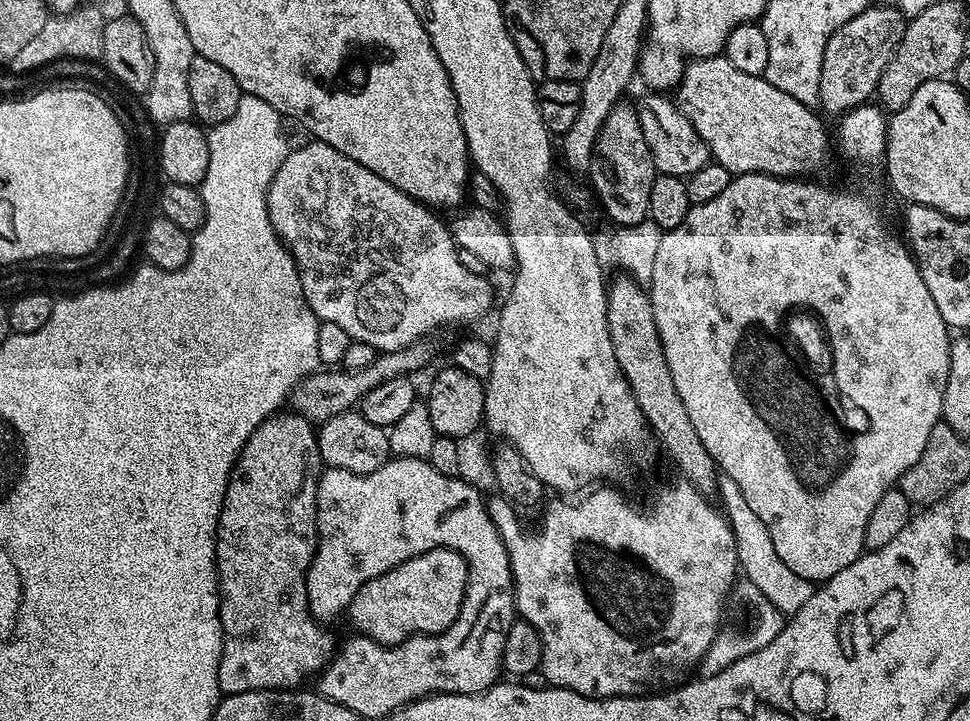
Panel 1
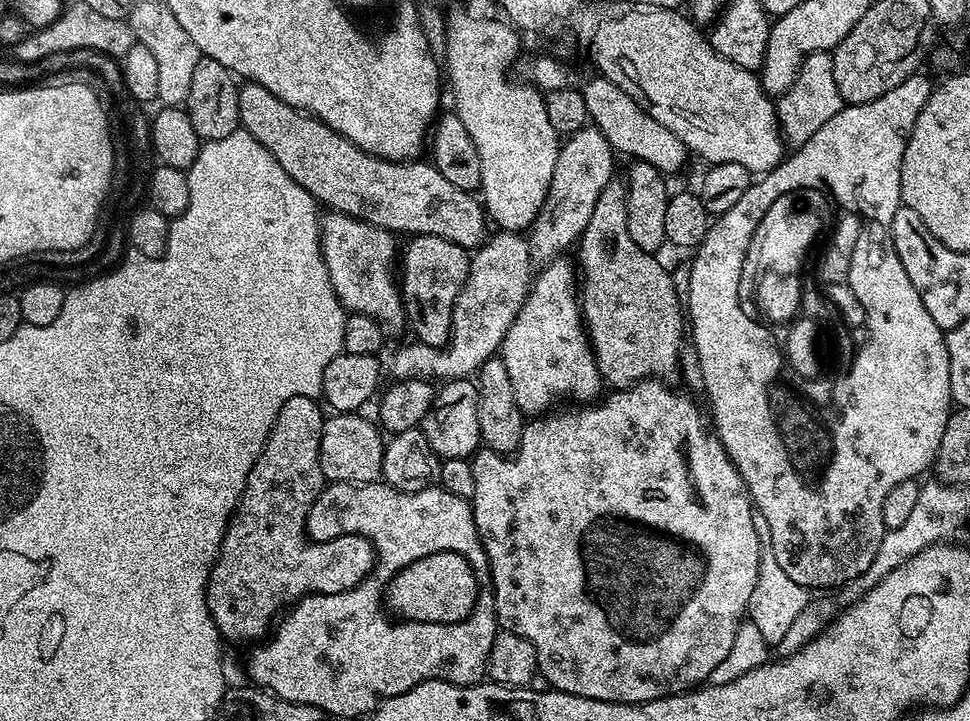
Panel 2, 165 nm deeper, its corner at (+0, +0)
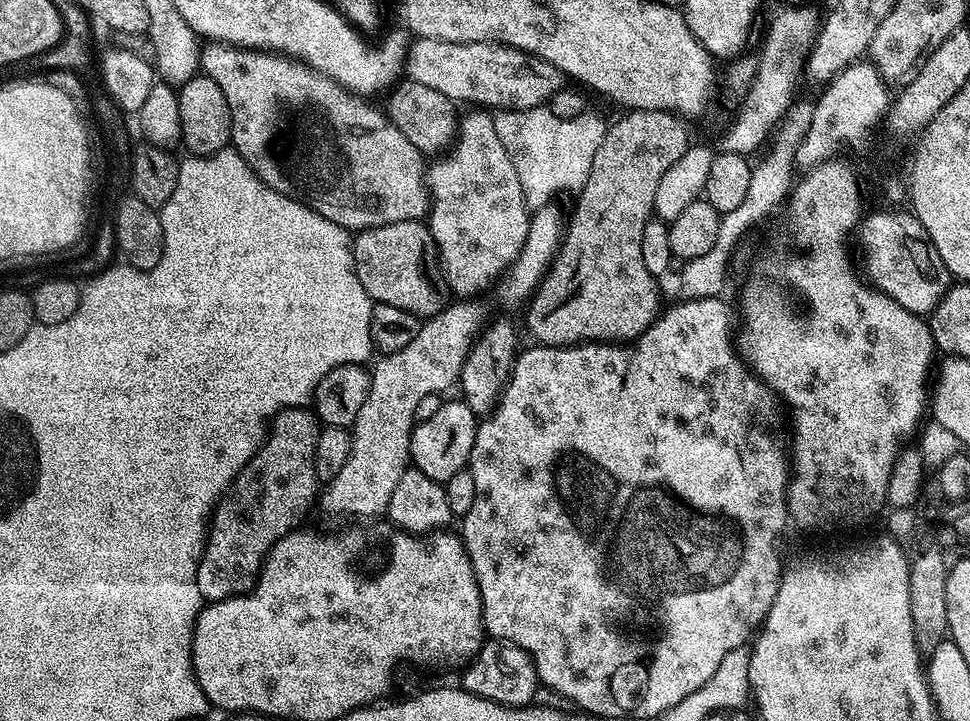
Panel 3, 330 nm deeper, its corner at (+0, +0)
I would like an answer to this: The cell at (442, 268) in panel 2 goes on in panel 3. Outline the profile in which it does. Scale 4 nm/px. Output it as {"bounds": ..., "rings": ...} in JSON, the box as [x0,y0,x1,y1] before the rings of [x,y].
{"bounds":[352,220,448,320],"rings":[[[407,220],[387,224],[386,227],[359,231],[353,239],[352,257],[355,260],[355,270],[359,275],[359,280],[373,301],[404,309],[421,320],[436,316],[447,305],[448,287],[443,269],[439,264],[439,253],[436,251],[432,232],[423,221]]]}

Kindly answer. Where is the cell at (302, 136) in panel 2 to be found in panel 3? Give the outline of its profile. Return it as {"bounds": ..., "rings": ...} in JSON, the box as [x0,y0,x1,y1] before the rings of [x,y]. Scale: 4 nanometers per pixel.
{"bounds":[200,42,430,230],"rings":[[[212,42],[200,53],[200,66],[203,75],[214,78],[218,82],[222,95],[226,98],[226,106],[230,106],[230,122],[232,123],[231,147],[240,157],[274,190],[286,194],[292,200],[301,200],[306,206],[313,208],[322,218],[330,218],[338,226],[349,230],[363,230],[374,227],[386,227],[387,224],[406,222],[407,220],[423,221],[430,211],[430,193],[426,179],[425,157],[411,143],[402,130],[392,125],[383,111],[368,108],[369,101],[355,94],[349,94],[347,89],[334,82],[329,76],[314,71],[308,64],[271,52],[261,52],[251,48],[235,48],[232,44]]]}

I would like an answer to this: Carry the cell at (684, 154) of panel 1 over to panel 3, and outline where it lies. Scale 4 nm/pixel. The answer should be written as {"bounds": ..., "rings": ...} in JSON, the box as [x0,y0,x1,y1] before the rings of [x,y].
{"bounds":[406,38,566,112],"rings":[[[423,38],[413,39],[409,43],[406,76],[414,82],[422,82],[422,86],[431,86],[433,90],[439,90],[442,94],[446,94],[446,98],[457,102],[465,100],[466,103],[472,104],[468,106],[483,106],[488,110],[509,112],[524,112],[527,108],[547,105],[550,97],[566,84],[566,77],[558,70],[558,66],[537,56],[531,56],[521,48],[510,48],[506,44],[495,42],[455,44],[445,40],[425,40]]]}

